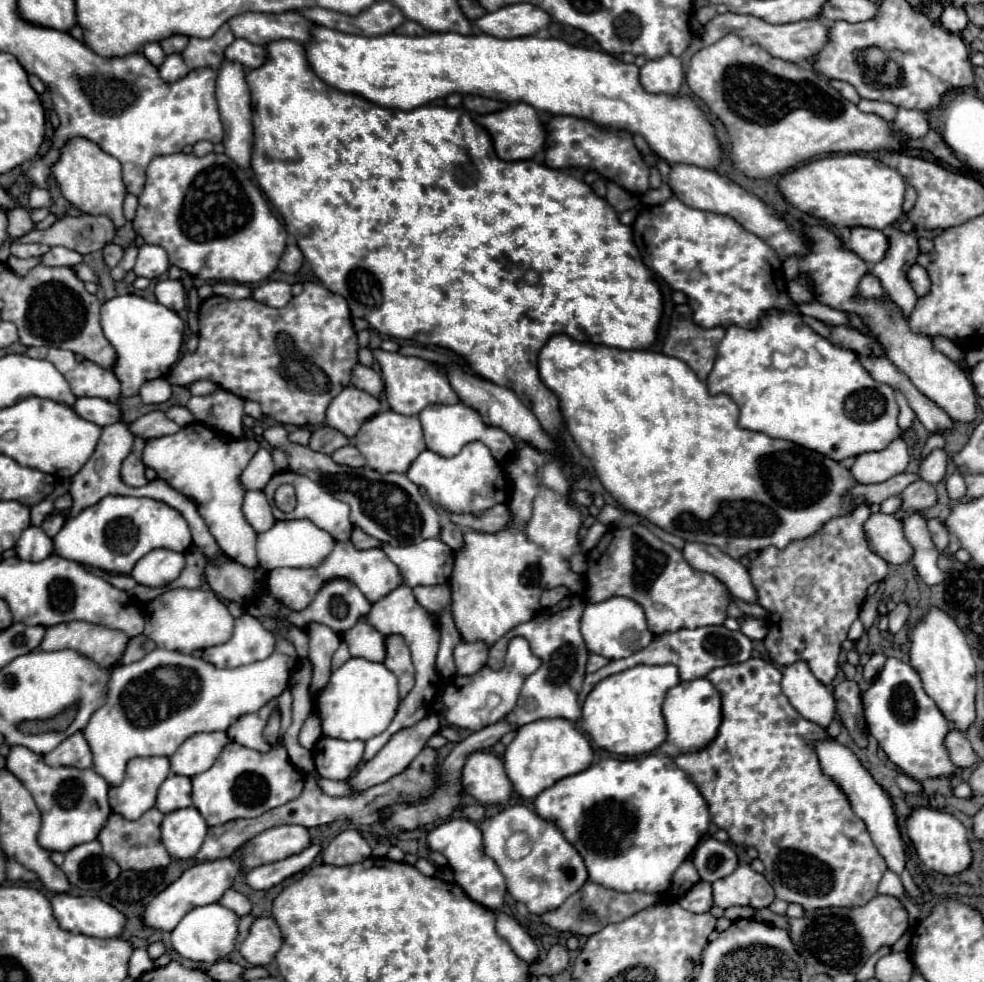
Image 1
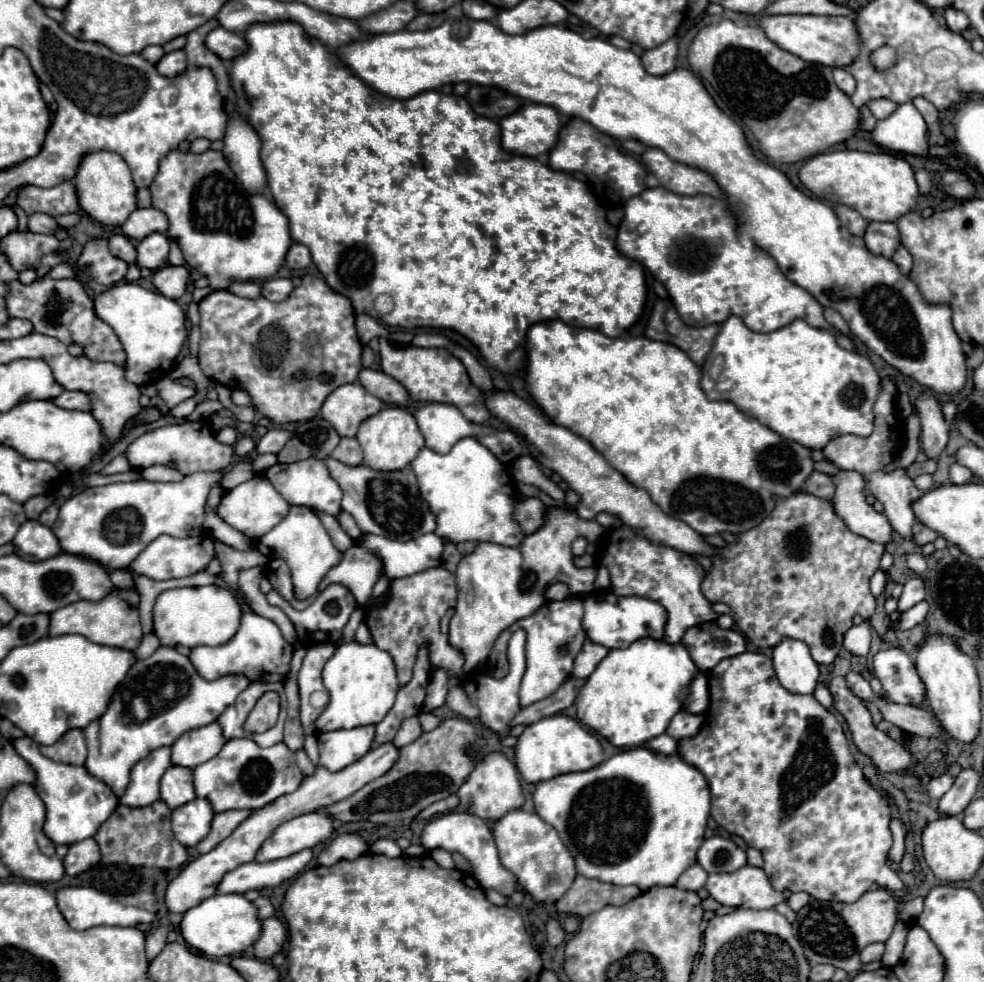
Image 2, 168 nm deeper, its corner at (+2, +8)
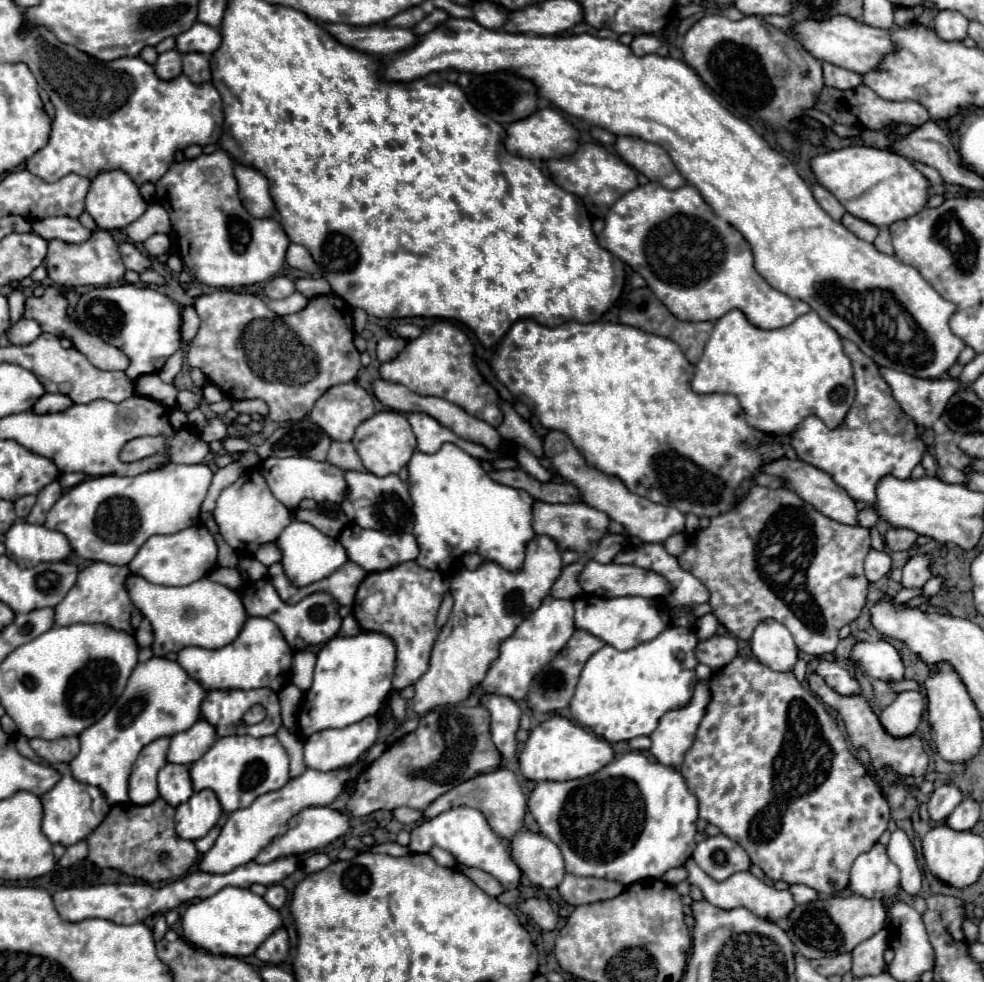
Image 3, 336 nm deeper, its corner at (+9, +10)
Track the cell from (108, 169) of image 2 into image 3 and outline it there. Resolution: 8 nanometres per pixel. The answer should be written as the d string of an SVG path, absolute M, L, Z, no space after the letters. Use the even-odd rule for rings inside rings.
M111 169L111 171L101 171L97 177L91 179L87 197L85 197L85 211L95 219L97 227L101 229L123 229L125 225L133 223L135 219L139 219L147 209L145 199L139 195L137 185L131 181L131 177L119 169Z

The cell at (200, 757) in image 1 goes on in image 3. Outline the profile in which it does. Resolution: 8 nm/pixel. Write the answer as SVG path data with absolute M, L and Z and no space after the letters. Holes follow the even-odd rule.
M199 719L191 729L171 737L167 761L169 763L191 765L199 757L203 757L203 753L207 753L207 749L211 749L215 739L217 739L215 727L209 725L207 721Z

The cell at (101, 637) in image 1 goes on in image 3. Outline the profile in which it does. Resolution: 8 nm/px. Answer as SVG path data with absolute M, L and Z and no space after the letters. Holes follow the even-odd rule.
M93 563L87 569L79 573L79 579L75 587L67 593L67 597L55 607L55 625L75 625L75 623L99 623L107 625L111 629L135 633L139 627L143 615L129 599L129 593L125 589L125 581L131 575L129 567L109 565L109 563Z

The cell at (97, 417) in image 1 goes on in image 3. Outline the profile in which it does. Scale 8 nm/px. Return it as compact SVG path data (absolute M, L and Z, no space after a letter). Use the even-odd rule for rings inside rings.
M45 393L33 407L35 413L57 413L57 411L65 411L73 405L73 401L67 395L61 393Z

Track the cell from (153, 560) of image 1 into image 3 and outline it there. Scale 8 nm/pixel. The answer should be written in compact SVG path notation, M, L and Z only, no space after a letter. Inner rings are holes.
M205 525L189 527L175 535L149 537L129 563L133 575L141 575L157 585L189 585L193 581L203 579L205 573L209 573L215 567L217 567L217 543Z

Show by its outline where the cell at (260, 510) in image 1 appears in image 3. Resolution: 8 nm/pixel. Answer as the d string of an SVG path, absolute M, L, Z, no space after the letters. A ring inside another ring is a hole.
M247 469L233 485L223 489L213 515L221 537L241 555L251 555L257 547L275 541L283 527L287 527L291 521L291 511L275 501L267 489L267 483L263 481L263 475L257 469Z

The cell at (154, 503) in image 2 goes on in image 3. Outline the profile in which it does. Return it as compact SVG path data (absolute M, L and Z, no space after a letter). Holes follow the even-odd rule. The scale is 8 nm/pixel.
M167 463L161 469L147 471L135 477L89 477L87 481L67 489L59 501L51 507L47 513L45 527L59 531L67 537L71 549L89 561L103 561L111 565L127 565L139 551L139 547L151 537L151 535L173 535L179 533L191 525L197 525L199 521L199 509L207 495L207 489L211 485L213 471L209 465L175 465Z

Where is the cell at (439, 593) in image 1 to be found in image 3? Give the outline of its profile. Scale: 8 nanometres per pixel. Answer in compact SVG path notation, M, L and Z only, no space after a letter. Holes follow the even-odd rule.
M407 561L387 571L369 573L359 585L353 615L363 631L383 633L393 639L397 647L397 665L393 677L393 689L399 691L413 685L429 667L429 655L437 639L435 617L439 605L449 591L449 581L431 569L423 569L415 561Z

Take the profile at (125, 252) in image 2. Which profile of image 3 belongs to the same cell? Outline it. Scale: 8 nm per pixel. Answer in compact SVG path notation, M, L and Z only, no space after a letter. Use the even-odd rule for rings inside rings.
M121 243L119 253L121 253L121 259L123 259L127 269L133 269L133 271L141 273L141 271L151 267L151 259L145 253L141 253L133 243Z

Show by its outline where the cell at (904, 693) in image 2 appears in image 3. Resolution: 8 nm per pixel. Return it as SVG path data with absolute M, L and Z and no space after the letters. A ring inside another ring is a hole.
M885 639L857 643L851 659L861 663L869 677L881 681L901 681L905 677L905 665L899 651Z

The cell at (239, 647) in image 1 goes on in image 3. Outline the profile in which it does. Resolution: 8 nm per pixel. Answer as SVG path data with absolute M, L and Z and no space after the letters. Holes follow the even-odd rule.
M247 617L239 637L221 647L221 649L203 649L203 647L185 647L179 651L177 663L201 683L203 689L259 689L269 687L279 691L285 683L285 675L291 673L293 649L283 641L283 633L273 621L265 617Z

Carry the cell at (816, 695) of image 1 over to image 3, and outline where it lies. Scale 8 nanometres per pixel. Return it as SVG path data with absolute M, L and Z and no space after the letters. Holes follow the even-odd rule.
M773 619L763 621L751 637L753 655L773 671L791 671L799 659L799 649L789 629Z

